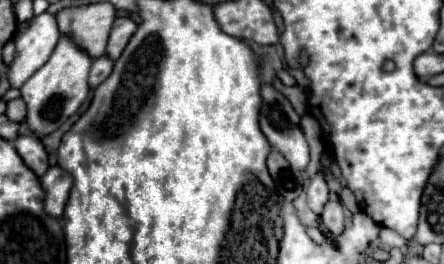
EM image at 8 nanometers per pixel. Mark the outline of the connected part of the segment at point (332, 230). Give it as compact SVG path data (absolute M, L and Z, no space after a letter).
M332 195L330 201L324 207L324 213L320 215L322 219L322 227L332 235L338 237L344 231L344 207L340 205L338 197Z

